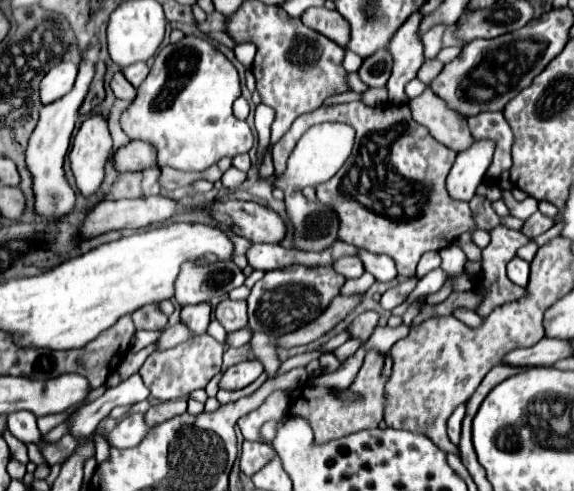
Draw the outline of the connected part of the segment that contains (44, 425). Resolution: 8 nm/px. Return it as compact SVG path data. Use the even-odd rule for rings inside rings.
M71 409L71 411L63 411L63 413L53 413L53 415L43 415L43 417L39 417L39 429L41 429L41 433L43 433L43 435L49 433L53 427L57 427L59 423L63 423L73 411L75 411L75 409Z

